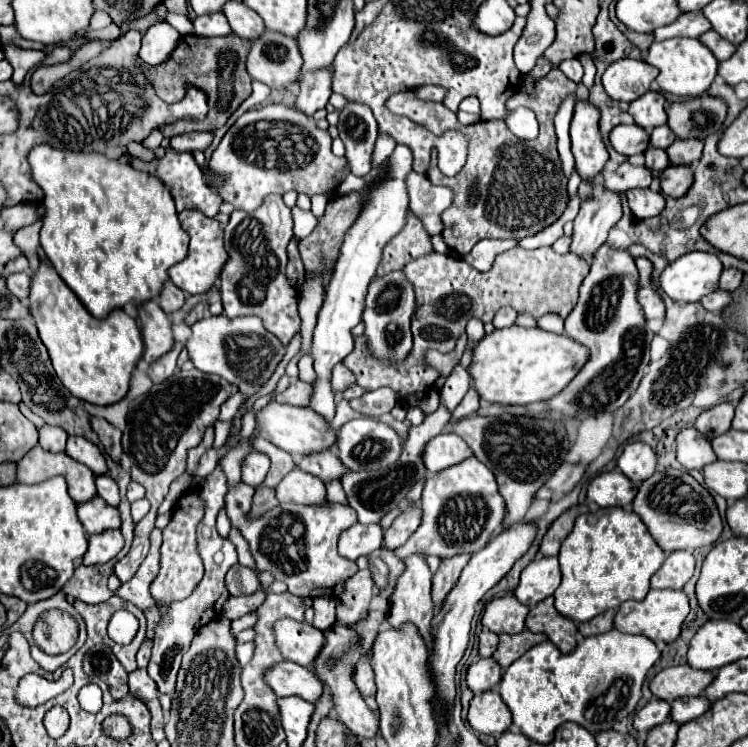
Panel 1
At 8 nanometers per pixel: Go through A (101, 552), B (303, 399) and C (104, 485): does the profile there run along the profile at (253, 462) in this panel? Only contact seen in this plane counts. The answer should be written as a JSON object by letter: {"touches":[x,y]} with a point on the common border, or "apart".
{"A":"apart","B":"apart","C":"apart"}

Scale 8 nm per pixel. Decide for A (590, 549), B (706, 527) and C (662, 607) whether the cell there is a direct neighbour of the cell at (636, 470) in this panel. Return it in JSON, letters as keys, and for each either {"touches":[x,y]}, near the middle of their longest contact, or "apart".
{"A":"apart","B":{"touches":[646,478]},"C":"apart"}

